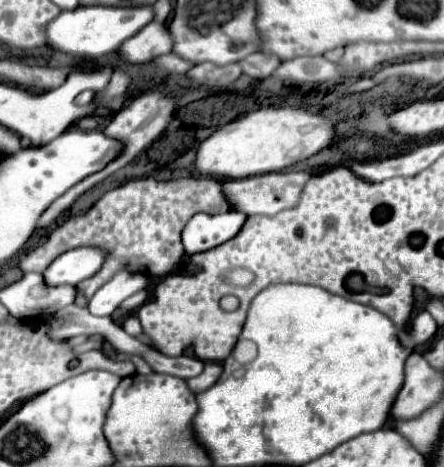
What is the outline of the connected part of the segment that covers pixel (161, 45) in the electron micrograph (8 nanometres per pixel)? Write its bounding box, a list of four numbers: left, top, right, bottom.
[119,21,171,63]

